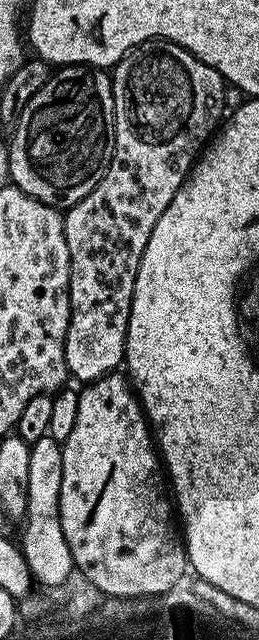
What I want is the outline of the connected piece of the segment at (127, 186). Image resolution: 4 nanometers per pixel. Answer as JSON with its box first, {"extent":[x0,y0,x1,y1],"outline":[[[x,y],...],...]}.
{"extent":[62,40,228,383],"outline":[[[152,40],[138,45],[135,49],[124,54],[117,65],[112,69],[114,83],[114,150],[110,160],[110,170],[96,183],[96,187],[80,203],[76,203],[70,209],[65,210],[62,222],[64,223],[64,239],[68,239],[68,255],[70,256],[70,322],[68,323],[68,335],[64,343],[64,359],[66,360],[66,372],[71,378],[74,377],[81,383],[98,381],[115,372],[123,364],[126,356],[126,332],[128,331],[128,315],[132,303],[132,291],[136,287],[136,271],[140,267],[140,259],[144,255],[144,247],[148,247],[148,239],[152,235],[152,227],[164,211],[168,211],[168,203],[180,191],[180,187],[186,181],[194,162],[198,160],[204,146],[211,140],[212,134],[219,128],[223,120],[222,108],[226,105],[226,89],[228,83],[218,74],[217,69],[208,67],[196,55],[189,53],[184,47],[180,47],[171,41]]]}

